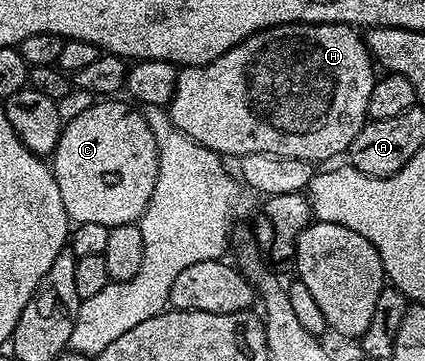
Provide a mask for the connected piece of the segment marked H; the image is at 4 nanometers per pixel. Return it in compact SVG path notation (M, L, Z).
M289 22L287 26L273 26L267 30L257 30L256 33L249 34L240 44L236 44L231 50L224 52L206 66L188 66L179 69L175 80L175 92L168 105L168 111L170 111L168 121L178 133L185 134L193 142L207 146L219 156L227 156L226 154L241 156L264 152L321 164L329 158L336 157L337 154L345 155L349 151L352 140L356 140L360 128L366 125L368 96L372 96L372 88L376 81L374 70L376 71L376 66L370 57L369 50L366 49L363 35L355 27L348 26L345 22Z

